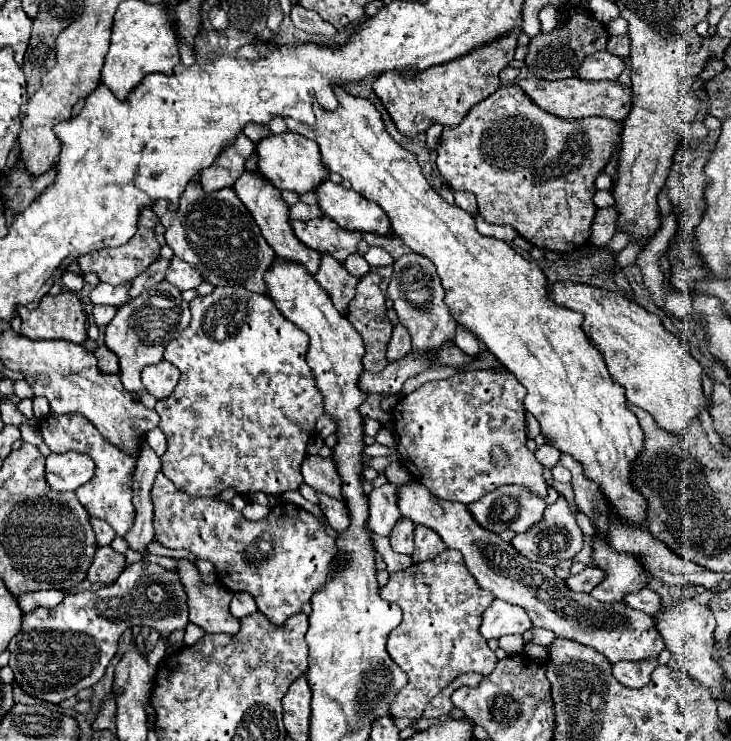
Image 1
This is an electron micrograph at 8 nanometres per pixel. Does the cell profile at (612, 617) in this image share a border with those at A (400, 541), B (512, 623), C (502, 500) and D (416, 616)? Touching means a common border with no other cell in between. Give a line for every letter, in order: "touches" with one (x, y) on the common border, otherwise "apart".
A: touches (409, 518)
B: touches (519, 606)
C: touches (479, 523)
D: touches (470, 572)

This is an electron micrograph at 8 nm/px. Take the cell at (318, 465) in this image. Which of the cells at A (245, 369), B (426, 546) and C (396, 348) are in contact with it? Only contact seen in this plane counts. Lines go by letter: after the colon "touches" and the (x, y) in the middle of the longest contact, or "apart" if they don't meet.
A: touches (300, 469)
B: apart
C: apart

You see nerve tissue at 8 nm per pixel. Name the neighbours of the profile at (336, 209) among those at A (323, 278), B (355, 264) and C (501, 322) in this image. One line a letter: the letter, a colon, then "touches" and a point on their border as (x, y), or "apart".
A: apart
B: apart
C: touches (377, 204)

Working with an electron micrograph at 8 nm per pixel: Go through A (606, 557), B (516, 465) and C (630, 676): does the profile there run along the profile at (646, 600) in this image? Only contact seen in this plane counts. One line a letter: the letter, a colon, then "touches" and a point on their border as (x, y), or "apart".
A: touches (631, 592)
B: apart
C: apart

